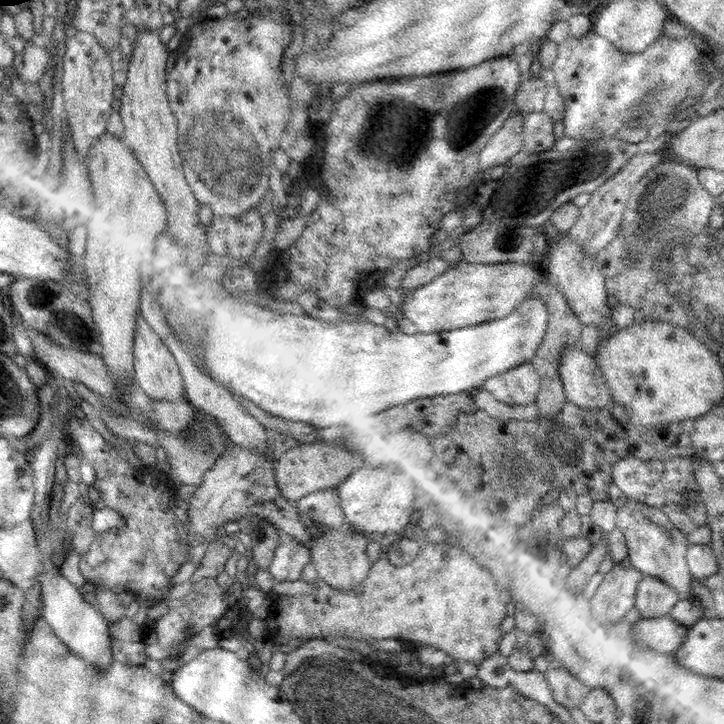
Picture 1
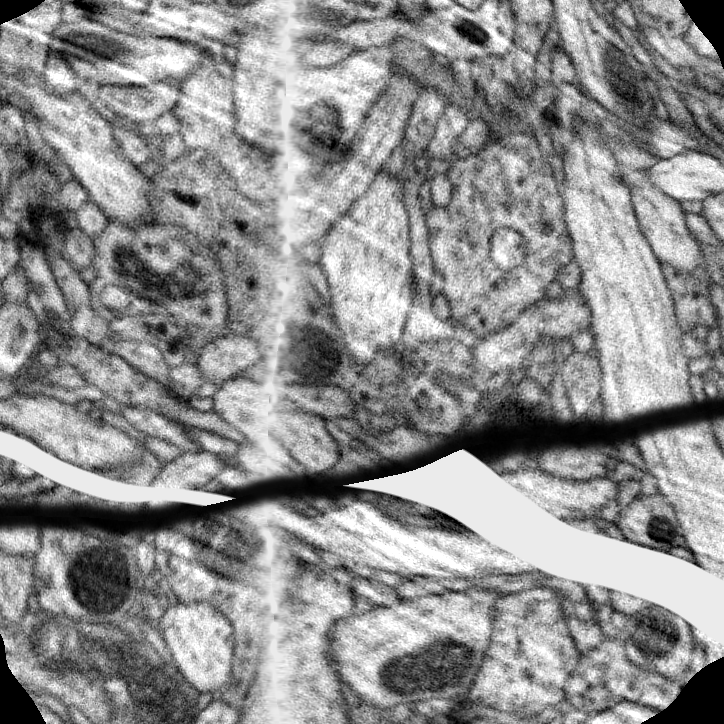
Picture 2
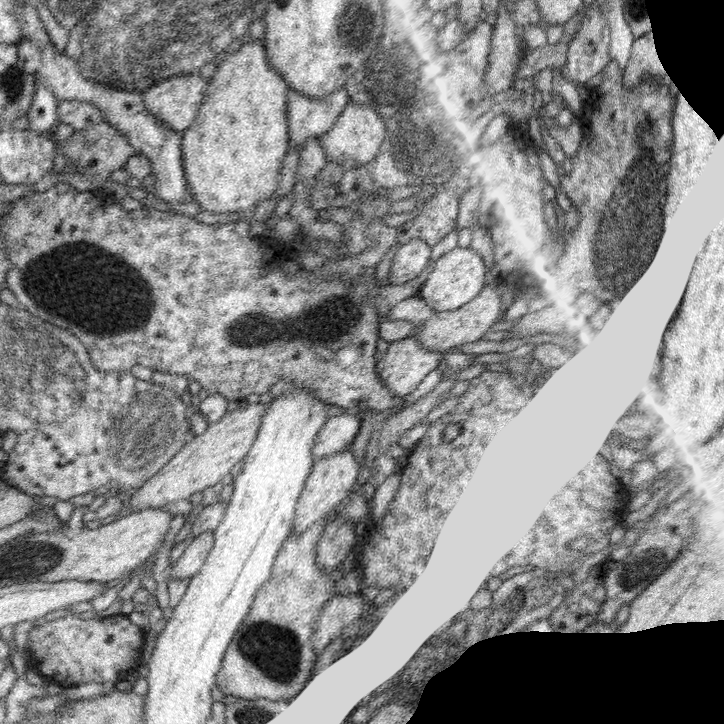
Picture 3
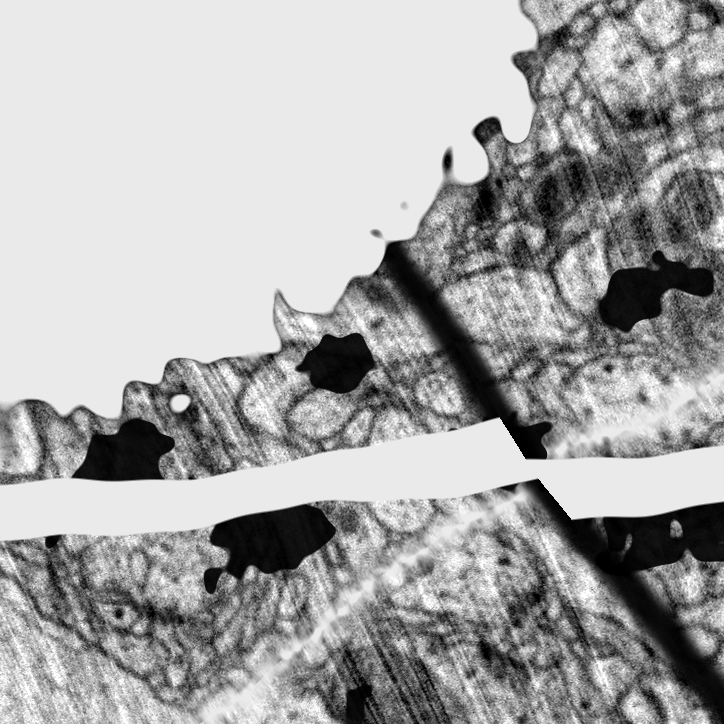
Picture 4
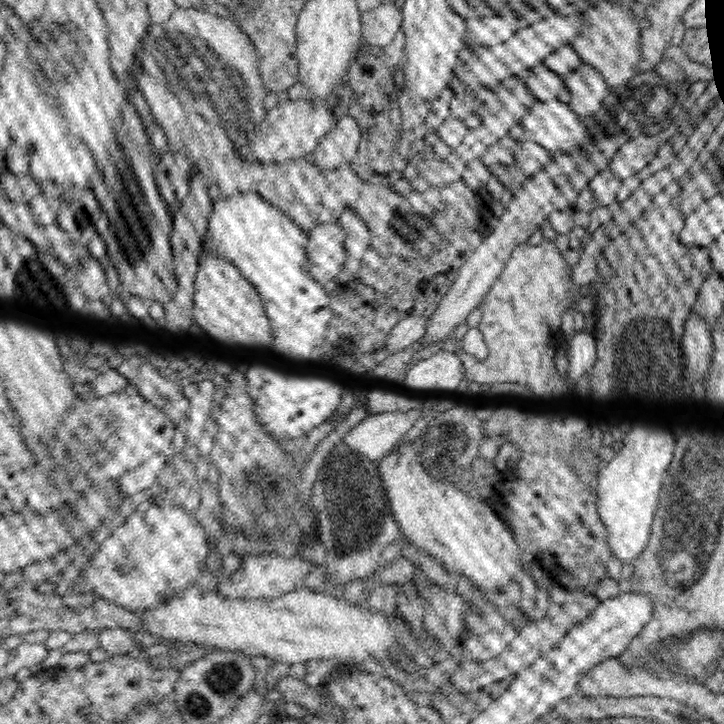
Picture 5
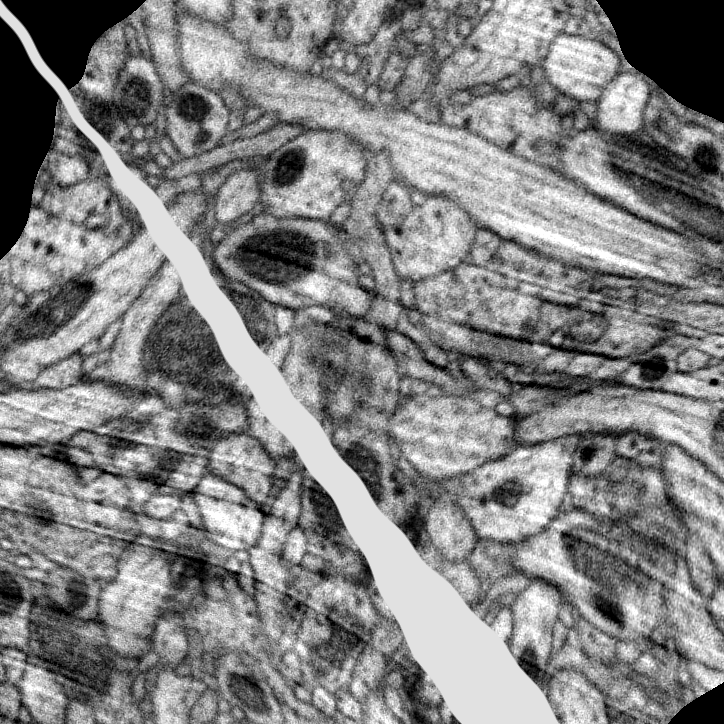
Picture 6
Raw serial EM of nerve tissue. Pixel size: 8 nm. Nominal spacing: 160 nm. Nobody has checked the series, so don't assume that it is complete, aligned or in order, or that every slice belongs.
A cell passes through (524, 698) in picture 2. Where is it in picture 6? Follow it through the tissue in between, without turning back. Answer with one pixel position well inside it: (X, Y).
(65, 237)

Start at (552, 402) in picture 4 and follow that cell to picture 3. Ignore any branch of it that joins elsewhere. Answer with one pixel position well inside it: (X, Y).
(310, 118)

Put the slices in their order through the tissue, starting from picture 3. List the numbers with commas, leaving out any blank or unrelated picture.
3, 4, 1, 5, 6, 2

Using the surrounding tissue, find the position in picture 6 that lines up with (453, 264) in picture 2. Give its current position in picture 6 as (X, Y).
(460, 347)

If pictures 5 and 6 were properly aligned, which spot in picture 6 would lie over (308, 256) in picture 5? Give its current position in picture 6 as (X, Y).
(455, 532)

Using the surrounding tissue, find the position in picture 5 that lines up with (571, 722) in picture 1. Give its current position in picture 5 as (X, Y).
(636, 188)

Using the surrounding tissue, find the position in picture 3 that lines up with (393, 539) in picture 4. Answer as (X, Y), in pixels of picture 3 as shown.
(492, 280)

